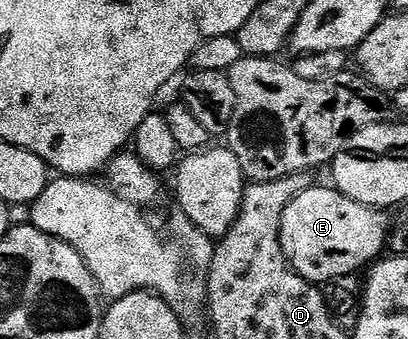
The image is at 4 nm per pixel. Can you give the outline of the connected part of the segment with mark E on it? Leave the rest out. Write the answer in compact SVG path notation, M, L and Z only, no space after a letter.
M315 185L303 189L282 215L280 242L284 257L295 273L313 283L359 274L360 268L371 266L385 252L390 241L389 214L358 203L335 187Z

